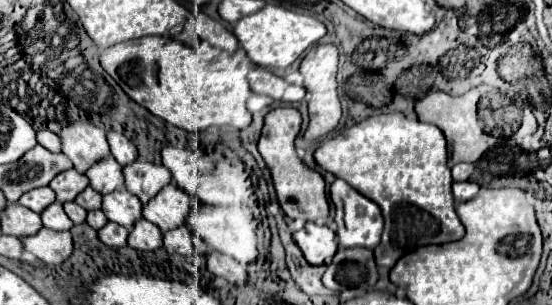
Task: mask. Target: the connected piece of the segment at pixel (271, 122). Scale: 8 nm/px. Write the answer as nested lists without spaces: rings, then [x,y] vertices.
[[[279,107],[265,115],[265,127],[259,139],[259,153],[265,165],[271,171],[273,187],[279,197],[279,203],[287,217],[291,219],[305,219],[305,221],[319,221],[329,215],[329,203],[325,197],[325,181],[319,171],[309,169],[295,153],[293,141],[299,133],[301,113],[293,107]]]

